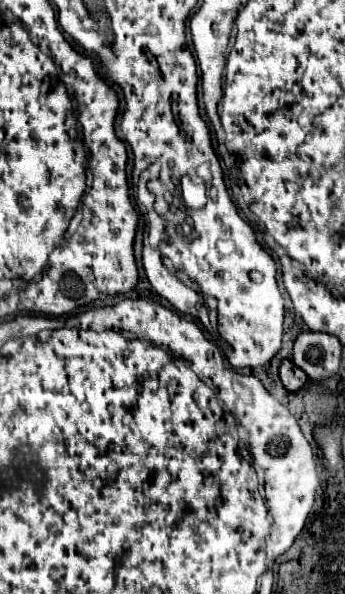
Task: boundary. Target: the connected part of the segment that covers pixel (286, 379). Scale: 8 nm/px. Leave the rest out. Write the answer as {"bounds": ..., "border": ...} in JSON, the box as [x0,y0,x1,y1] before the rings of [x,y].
{"bounds":[279,358,307,392],"border":[[[285,358],[279,364],[279,378],[289,392],[297,392],[307,382],[307,374],[299,366],[295,366],[289,358]]]}

